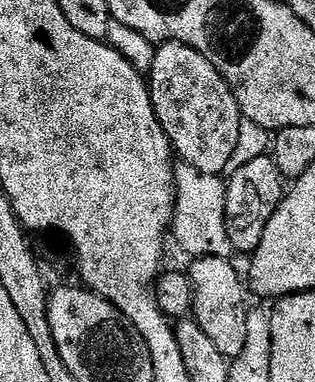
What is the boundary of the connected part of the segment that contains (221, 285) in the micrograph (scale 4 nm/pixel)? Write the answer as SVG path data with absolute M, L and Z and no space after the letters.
M218 256L205 258L192 258L192 267L188 270L186 281L192 288L191 317L218 344L218 352L229 360L237 358L246 344L246 324L248 323L249 307L244 307L244 294L246 295L246 282L231 265L229 259Z

